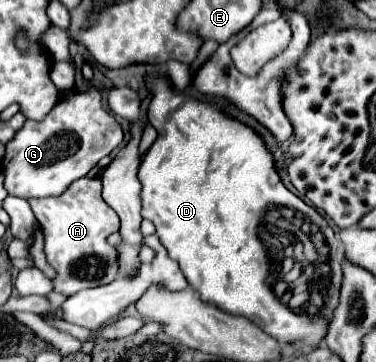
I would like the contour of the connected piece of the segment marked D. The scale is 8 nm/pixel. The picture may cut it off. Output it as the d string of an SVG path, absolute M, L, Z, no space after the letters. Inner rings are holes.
M148 73L146 89L152 95L146 117L158 131L158 139L144 155L138 171L142 183L142 217L154 223L160 243L180 265L190 287L198 291L202 301L214 303L230 315L242 315L258 323L280 343L300 341L318 345L324 339L326 321L330 321L330 313L338 305L338 287L332 285L342 281L338 261L340 241L328 221L284 187L276 173L272 153L252 127L236 121L212 101L198 101L178 93L170 77L162 73ZM268 205L286 205L304 213L326 237L332 277L316 323L314 317L296 315L284 307L268 285L270 258L258 237L258 227Z

